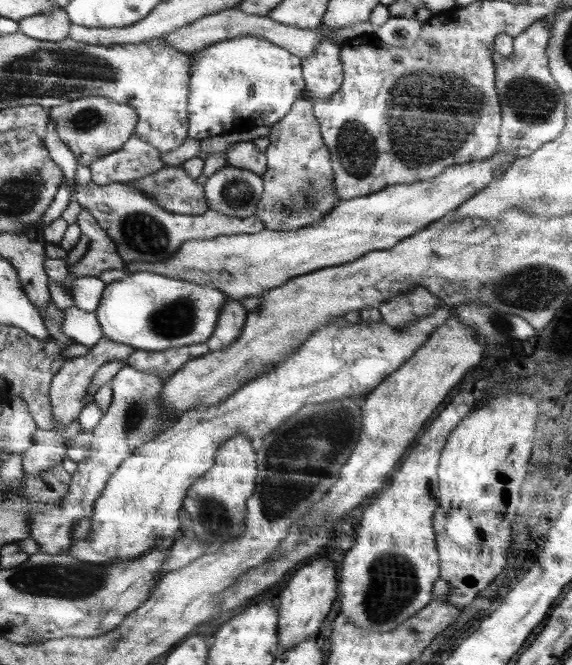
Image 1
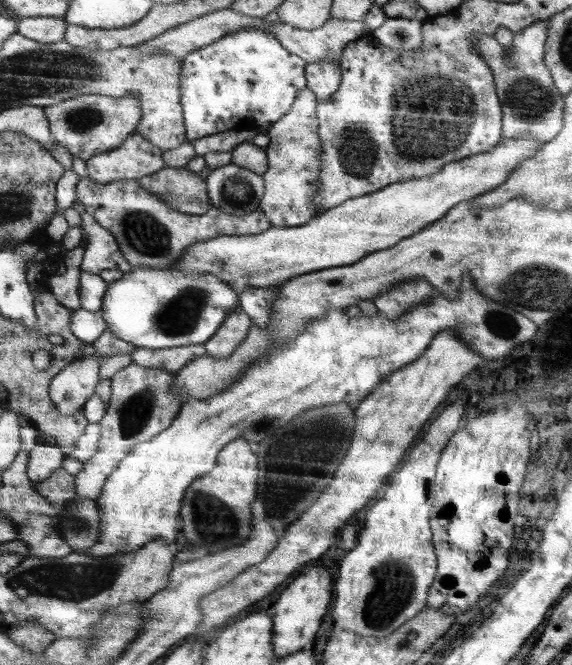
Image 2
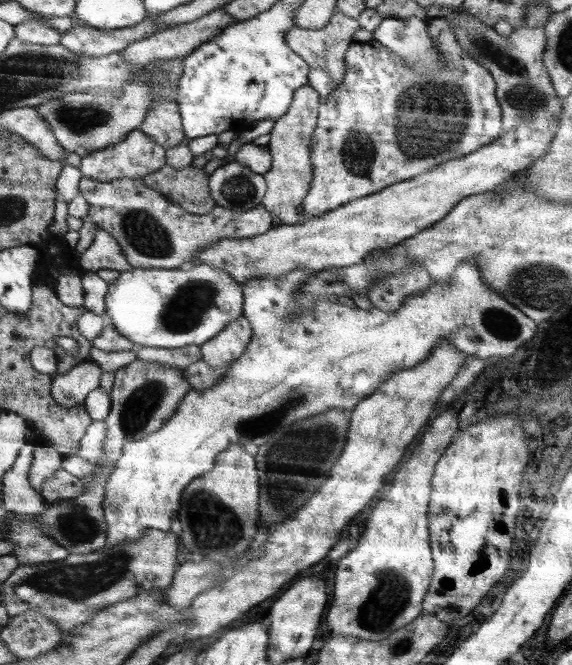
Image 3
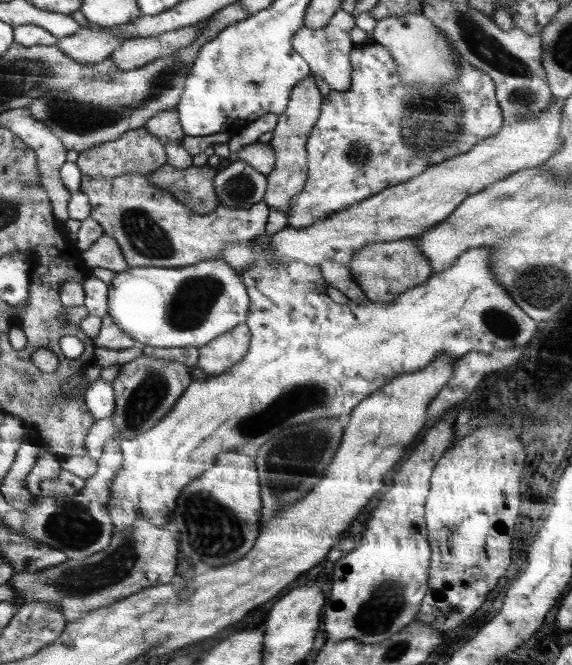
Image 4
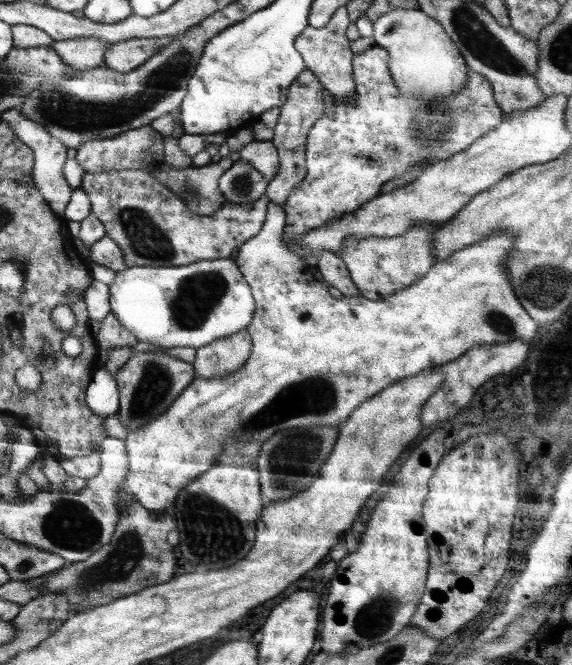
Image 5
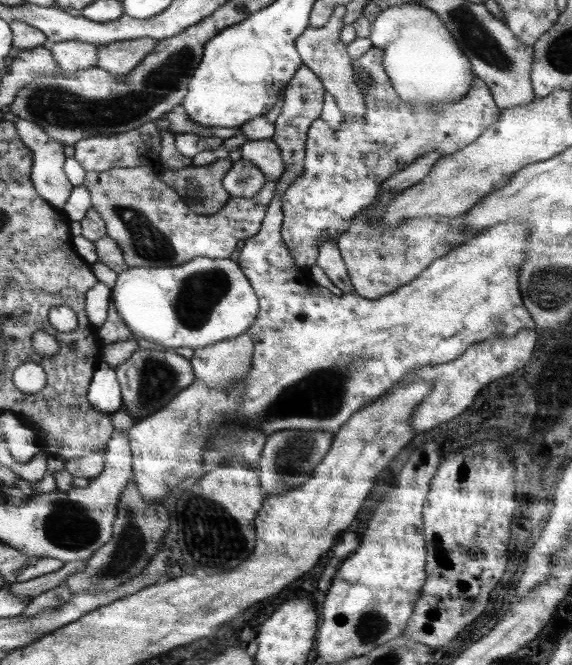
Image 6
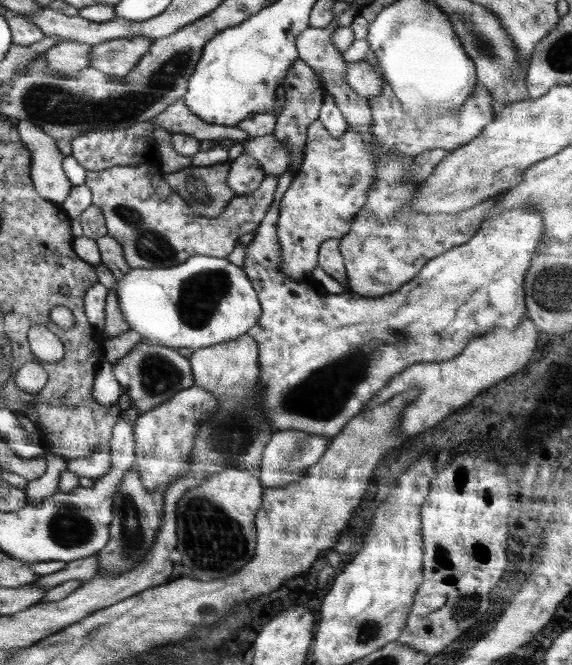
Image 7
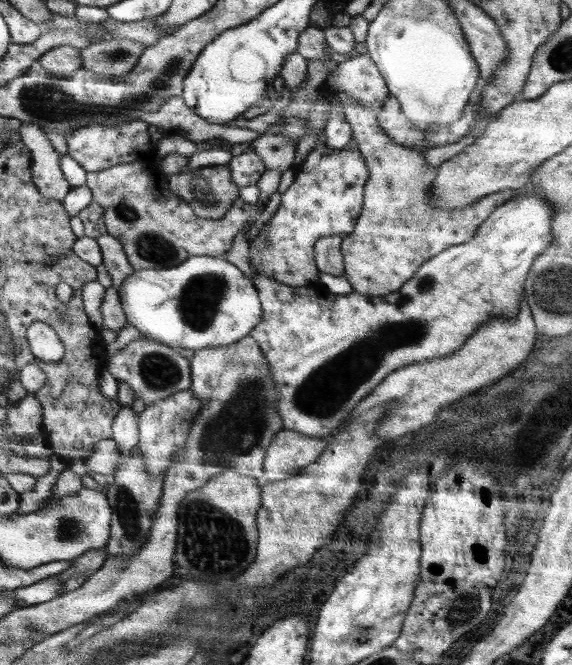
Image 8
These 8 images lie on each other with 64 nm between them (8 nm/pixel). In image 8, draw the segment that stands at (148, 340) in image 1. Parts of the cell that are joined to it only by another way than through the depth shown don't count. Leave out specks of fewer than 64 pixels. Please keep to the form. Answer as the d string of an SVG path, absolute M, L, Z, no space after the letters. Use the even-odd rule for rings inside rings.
M191 256L173 268L135 271L119 286L119 295L127 322L134 325L143 336L169 347L190 351L235 343L249 335L263 315L253 280L223 256Z

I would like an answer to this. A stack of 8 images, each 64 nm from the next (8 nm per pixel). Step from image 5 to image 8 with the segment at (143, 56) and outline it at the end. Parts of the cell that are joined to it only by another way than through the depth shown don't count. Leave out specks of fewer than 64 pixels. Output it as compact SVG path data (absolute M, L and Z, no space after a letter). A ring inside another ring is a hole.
M104 39L81 50L83 68L104 76L128 74L144 52L145 44L128 39Z

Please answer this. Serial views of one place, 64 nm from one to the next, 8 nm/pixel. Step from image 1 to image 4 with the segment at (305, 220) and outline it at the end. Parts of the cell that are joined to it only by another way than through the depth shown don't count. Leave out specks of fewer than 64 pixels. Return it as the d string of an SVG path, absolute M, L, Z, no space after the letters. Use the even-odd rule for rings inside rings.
M309 74L292 89L286 110L279 115L269 143L276 153L276 166L267 176L267 189L263 202L268 205L269 209L280 210L286 216L290 211L292 199L300 195L308 179L307 141L320 116L321 106L325 100L315 80L316 77Z

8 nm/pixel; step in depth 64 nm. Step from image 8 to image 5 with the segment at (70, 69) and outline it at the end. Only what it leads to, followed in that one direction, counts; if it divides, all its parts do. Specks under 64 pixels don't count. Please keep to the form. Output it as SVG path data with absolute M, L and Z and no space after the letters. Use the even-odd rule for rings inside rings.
M76 37L54 41L52 48L73 70L102 66L111 42L96 37Z

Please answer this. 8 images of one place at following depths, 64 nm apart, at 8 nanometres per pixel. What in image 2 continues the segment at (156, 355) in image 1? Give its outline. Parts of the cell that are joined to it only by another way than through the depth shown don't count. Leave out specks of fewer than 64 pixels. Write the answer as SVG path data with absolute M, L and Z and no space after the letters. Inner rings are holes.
M204 345L162 349L137 347L130 355L132 362L138 366L159 368L160 370L177 373L188 362L206 355L206 349Z

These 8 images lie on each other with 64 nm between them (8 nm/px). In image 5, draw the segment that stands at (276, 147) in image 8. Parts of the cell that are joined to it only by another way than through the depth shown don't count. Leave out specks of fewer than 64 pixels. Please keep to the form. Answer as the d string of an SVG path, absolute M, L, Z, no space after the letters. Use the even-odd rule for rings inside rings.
M252 141L239 153L240 160L256 168L269 183L280 170L278 151L271 141Z

